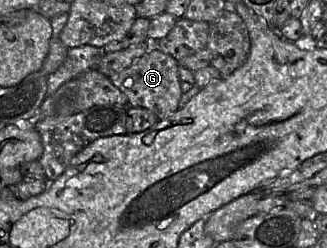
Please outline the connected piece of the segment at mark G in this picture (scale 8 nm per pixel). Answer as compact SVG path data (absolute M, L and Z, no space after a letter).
M151 46L143 56L135 60L129 67L108 78L127 96L129 106L148 109L161 120L179 109L178 103L183 93L178 70L177 60L157 47Z

